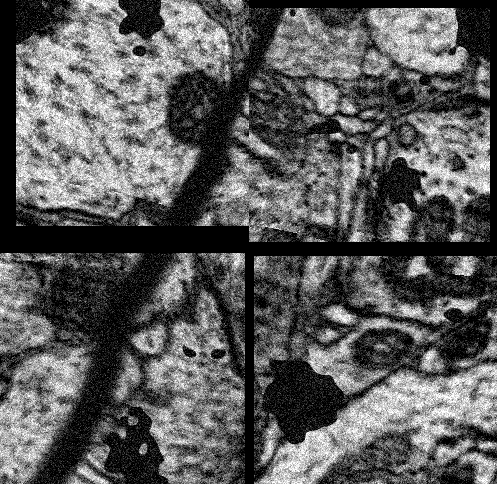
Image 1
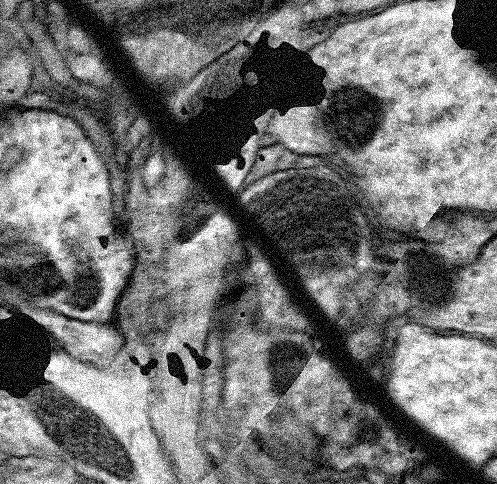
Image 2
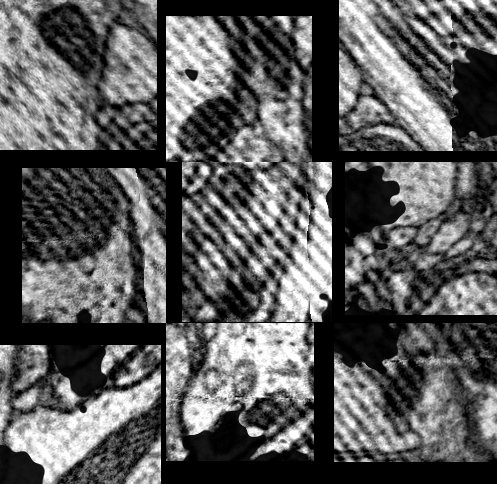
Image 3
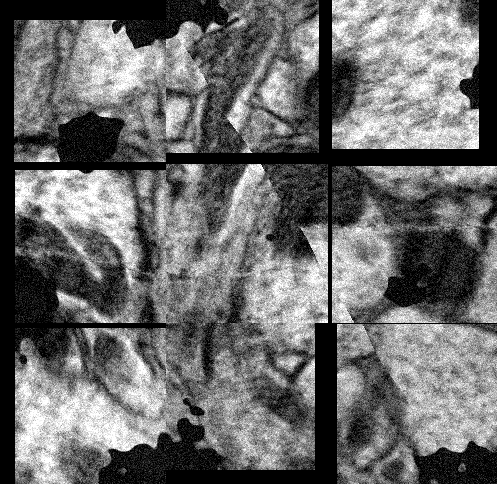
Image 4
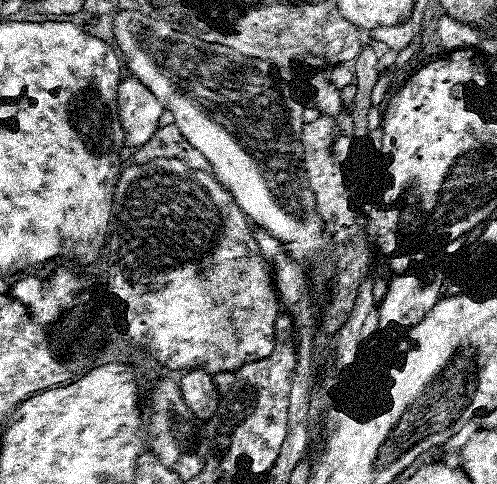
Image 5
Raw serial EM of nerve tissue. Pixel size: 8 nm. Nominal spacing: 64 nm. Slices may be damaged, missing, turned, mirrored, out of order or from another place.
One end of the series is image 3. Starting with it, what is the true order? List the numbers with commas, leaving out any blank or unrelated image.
3, 2, 5, 4, 1

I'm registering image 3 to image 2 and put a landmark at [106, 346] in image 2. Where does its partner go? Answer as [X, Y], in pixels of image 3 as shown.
[60, 398]

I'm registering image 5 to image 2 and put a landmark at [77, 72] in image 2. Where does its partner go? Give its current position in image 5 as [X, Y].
[404, 42]

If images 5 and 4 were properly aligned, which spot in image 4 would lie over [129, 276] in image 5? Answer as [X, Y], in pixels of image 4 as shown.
[352, 217]

